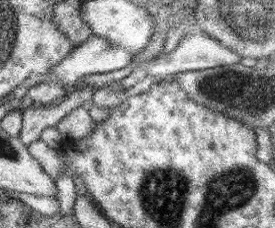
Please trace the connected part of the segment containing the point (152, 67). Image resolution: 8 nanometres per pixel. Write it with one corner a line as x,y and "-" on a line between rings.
192,28
170,53
160,53
149,61
141,62
134,70
145,69
147,75
157,75
164,79
174,73
233,65
240,63
240,58
240,55
204,31

